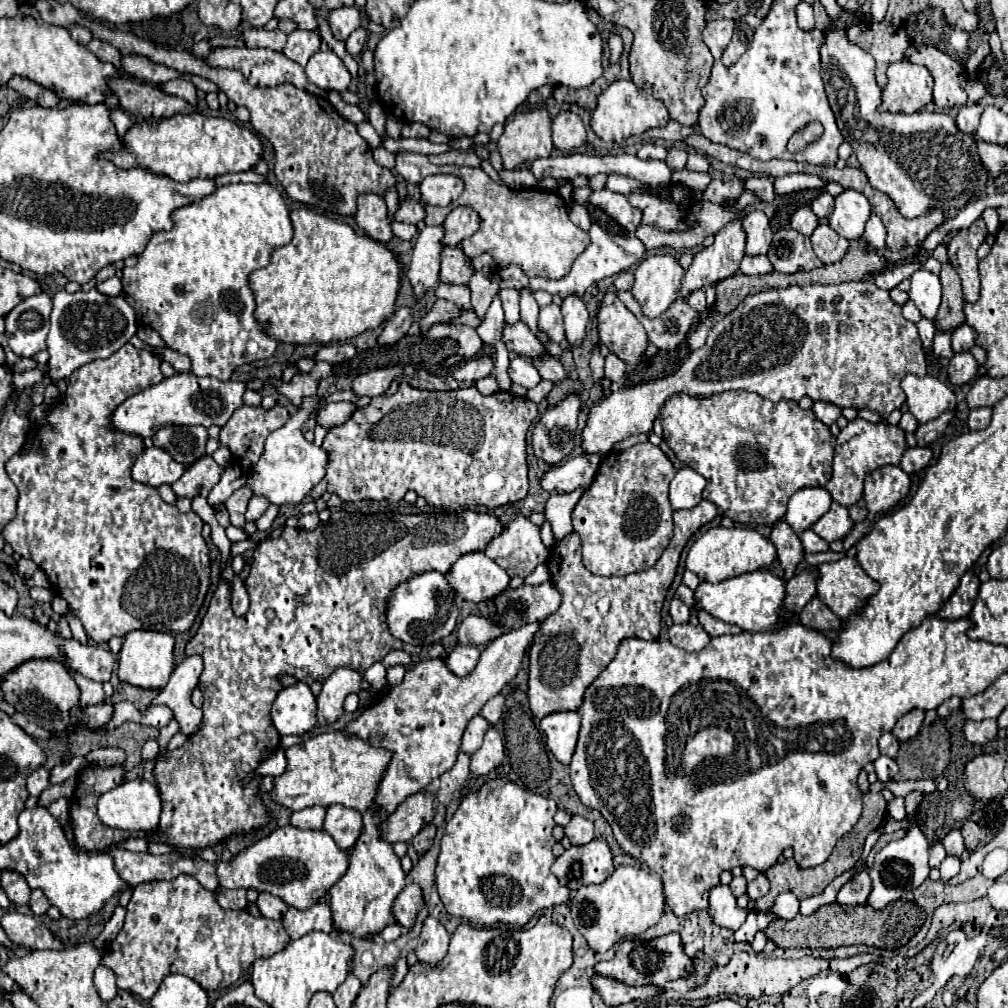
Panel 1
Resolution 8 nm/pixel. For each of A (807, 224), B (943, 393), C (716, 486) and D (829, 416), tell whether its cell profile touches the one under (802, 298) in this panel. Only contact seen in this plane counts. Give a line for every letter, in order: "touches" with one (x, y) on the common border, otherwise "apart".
A: apart
B: touches (903, 378)
C: touches (725, 391)
D: touches (829, 403)

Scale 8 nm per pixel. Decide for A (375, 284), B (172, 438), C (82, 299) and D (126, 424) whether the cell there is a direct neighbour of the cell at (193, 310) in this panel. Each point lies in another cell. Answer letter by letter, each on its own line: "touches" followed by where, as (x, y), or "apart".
A: touches (262, 267)
B: apart
C: touches (132, 309)
D: touches (209, 375)

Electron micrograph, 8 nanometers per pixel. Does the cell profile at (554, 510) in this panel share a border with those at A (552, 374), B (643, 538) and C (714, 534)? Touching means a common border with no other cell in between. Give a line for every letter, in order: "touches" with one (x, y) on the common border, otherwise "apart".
A: apart
B: touches (573, 510)
C: apart

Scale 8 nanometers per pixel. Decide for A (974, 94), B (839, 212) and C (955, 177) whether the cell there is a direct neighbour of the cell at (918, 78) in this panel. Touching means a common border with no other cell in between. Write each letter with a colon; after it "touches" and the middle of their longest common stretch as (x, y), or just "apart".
A: apart
B: apart
C: touches (894, 111)

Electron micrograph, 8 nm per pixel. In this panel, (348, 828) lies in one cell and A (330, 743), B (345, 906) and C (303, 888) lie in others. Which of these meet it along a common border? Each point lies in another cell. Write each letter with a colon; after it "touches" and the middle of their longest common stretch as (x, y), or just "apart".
A: touches (346, 806)
B: touches (360, 833)
C: touches (334, 840)

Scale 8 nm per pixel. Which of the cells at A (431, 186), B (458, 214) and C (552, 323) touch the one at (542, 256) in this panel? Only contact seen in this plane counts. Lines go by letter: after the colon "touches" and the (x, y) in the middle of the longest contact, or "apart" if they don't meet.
A: touches (444, 174)
B: touches (468, 208)
C: apart

